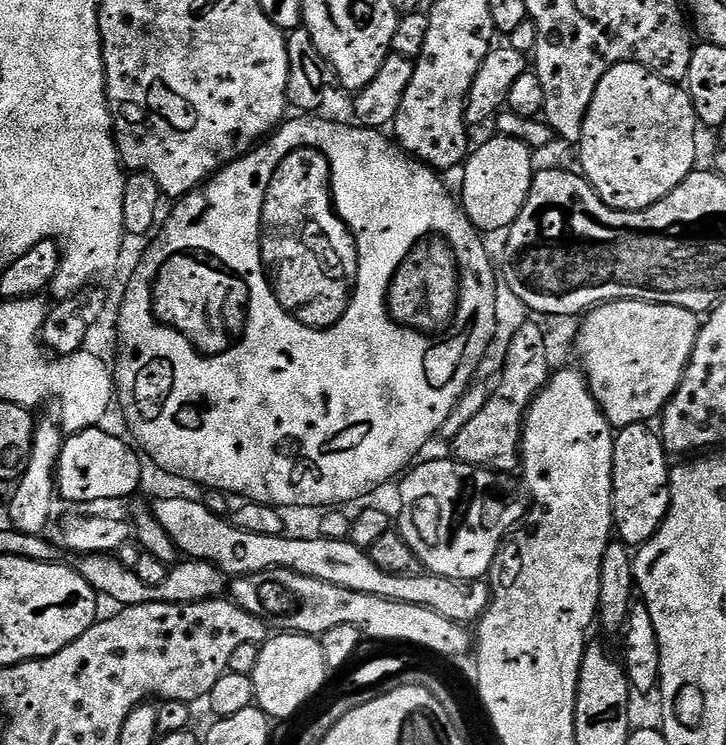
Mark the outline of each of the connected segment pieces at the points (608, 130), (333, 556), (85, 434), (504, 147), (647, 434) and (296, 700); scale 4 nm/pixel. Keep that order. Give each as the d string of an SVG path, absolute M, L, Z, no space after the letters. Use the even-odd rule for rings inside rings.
M620 63L612 67L599 82L591 99L590 110L583 120L582 138L578 145L581 173L612 209L640 212L660 201L695 171L697 130L700 130L700 123L693 100L685 87L662 79L647 65Z
M171 498L157 500L154 504L154 515L162 524L162 530L170 534L177 549L193 561L204 561L214 564L228 578L253 576L271 568L285 568L302 574L306 578L318 578L358 594L370 594L383 600L402 602L410 606L422 606L450 618L455 624L465 626L479 621L488 609L490 588L484 580L451 580L445 576L425 574L423 576L395 576L386 574L374 566L371 555L365 549L352 543L351 539L327 540L319 534L313 540L304 536L281 534L254 534L236 527L231 519L211 512L199 499Z
M99 426L81 428L73 431L64 441L59 464L55 470L55 487L58 489L59 499L69 500L72 504L124 500L127 496L141 491L142 470L141 453L127 439Z
M496 134L493 137L493 140L471 149L468 159L462 165L464 181L460 184L460 192L458 191L465 214L476 229L484 234L503 233L511 228L530 194L534 175L533 149L509 136Z
M647 423L631 424L615 433L614 462L612 463L612 523L619 543L635 550L650 538L668 513L670 498L669 453L664 450L664 441L659 431L652 432Z
M279 634L259 645L258 666L252 671L256 704L270 718L284 720L292 716L307 700L312 700L324 688L330 669L322 654L319 639L299 634Z

